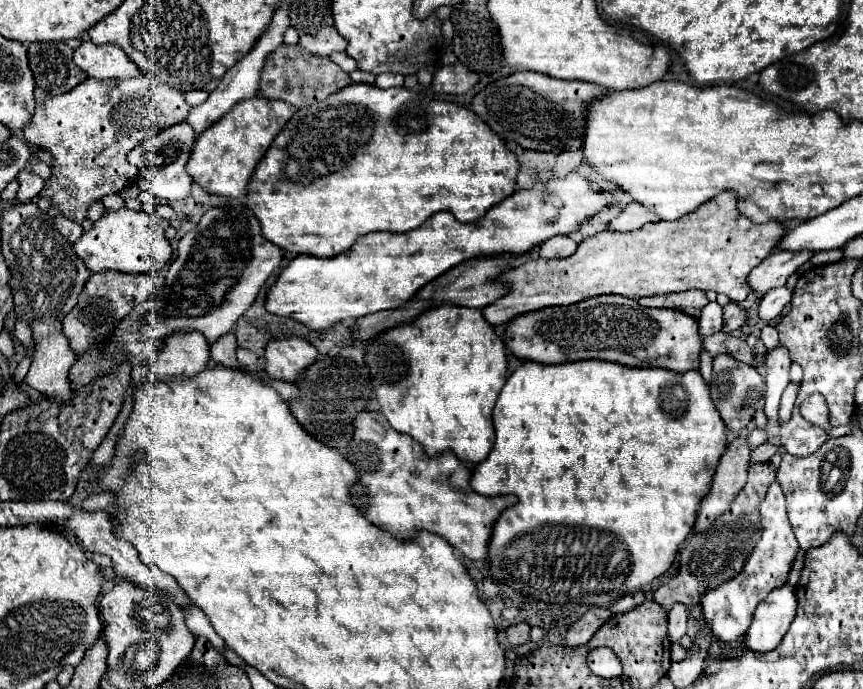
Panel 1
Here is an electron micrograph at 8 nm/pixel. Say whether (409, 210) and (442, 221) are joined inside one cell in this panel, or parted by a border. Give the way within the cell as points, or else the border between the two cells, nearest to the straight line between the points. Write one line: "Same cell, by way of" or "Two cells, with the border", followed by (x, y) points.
Two cells, with the border (393, 233), (399, 235), (419, 228), (427, 218), (442, 211), (450, 212), (459, 222), (470, 222)

